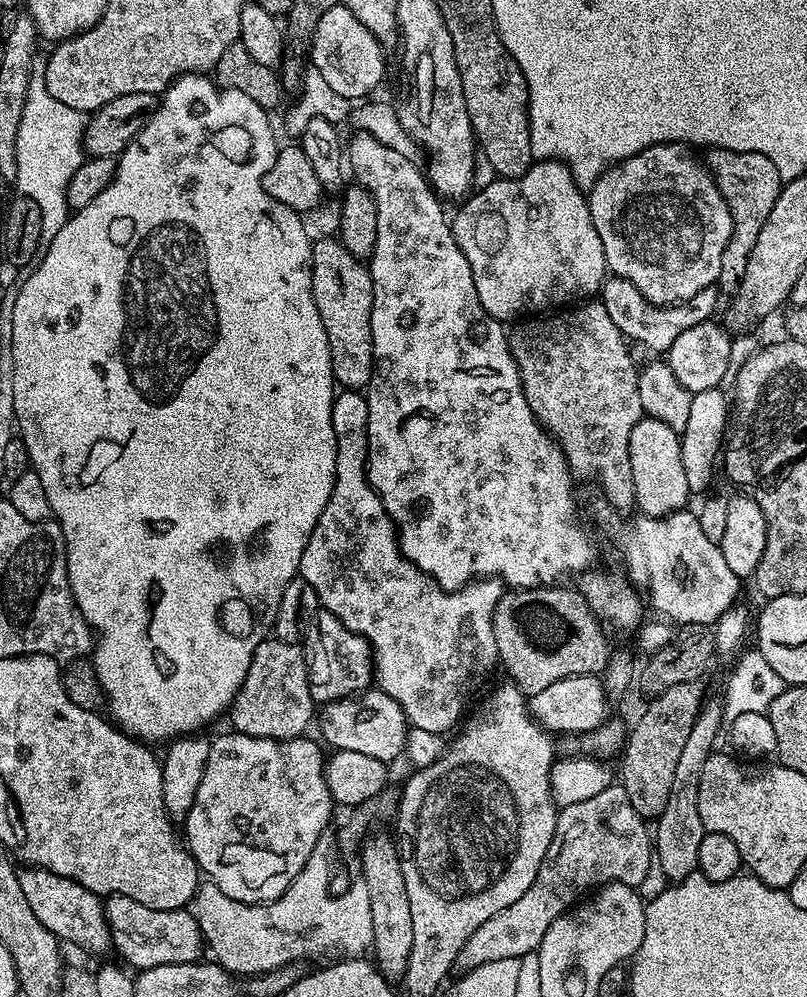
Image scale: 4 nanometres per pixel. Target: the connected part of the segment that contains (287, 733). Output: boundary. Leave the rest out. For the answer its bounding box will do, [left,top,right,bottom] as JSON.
[230,638,314,740]

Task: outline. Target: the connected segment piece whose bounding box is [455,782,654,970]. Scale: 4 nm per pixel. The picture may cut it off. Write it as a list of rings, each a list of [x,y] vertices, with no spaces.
[[[614,782],[587,802],[574,802],[574,806],[560,808],[554,838],[530,890],[526,890],[518,902],[510,902],[506,910],[498,910],[494,918],[482,922],[482,926],[470,934],[470,942],[462,946],[455,967],[467,970],[486,966],[486,962],[498,962],[498,958],[519,960],[537,951],[551,923],[585,894],[610,883],[640,886],[651,868],[654,868],[653,833],[646,820],[631,806],[620,782]]]

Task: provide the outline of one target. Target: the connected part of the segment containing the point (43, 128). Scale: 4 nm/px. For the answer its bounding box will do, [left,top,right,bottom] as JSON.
[15,75,86,237]

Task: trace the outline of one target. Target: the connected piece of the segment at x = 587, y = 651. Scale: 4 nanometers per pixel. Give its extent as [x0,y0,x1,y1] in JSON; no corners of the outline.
[492,586,614,694]

